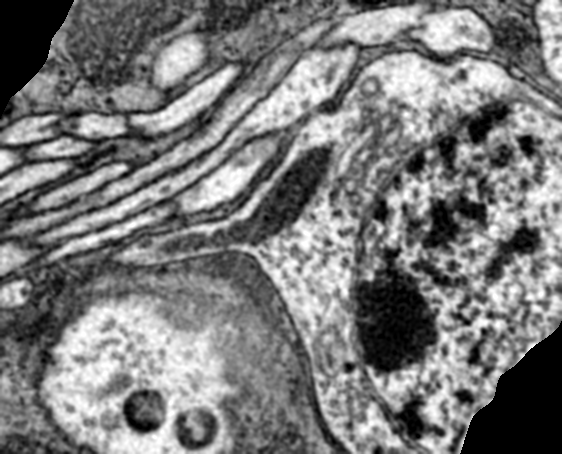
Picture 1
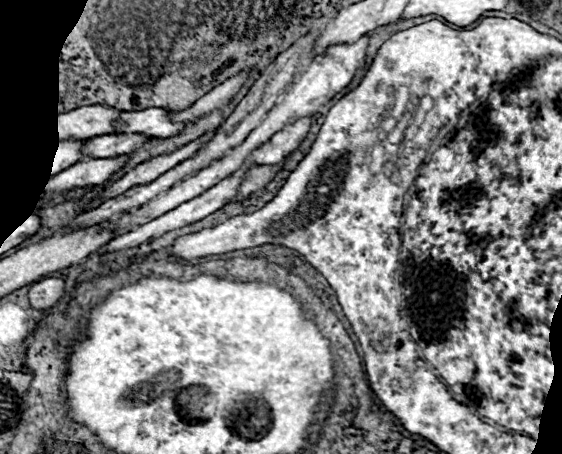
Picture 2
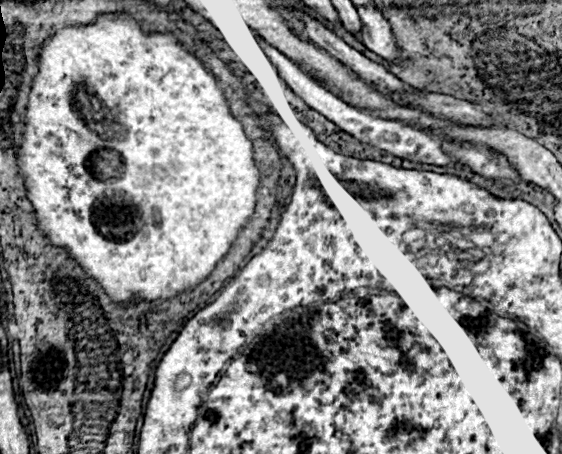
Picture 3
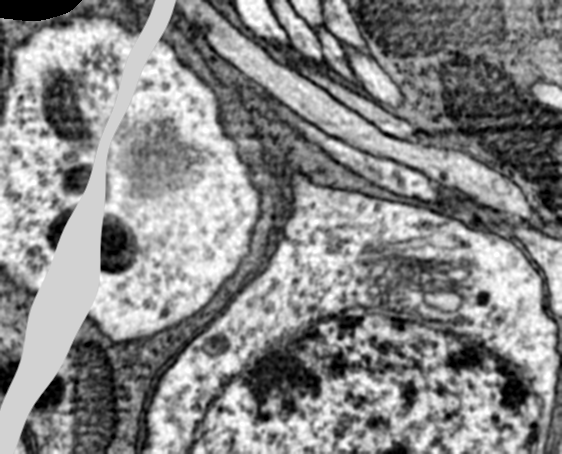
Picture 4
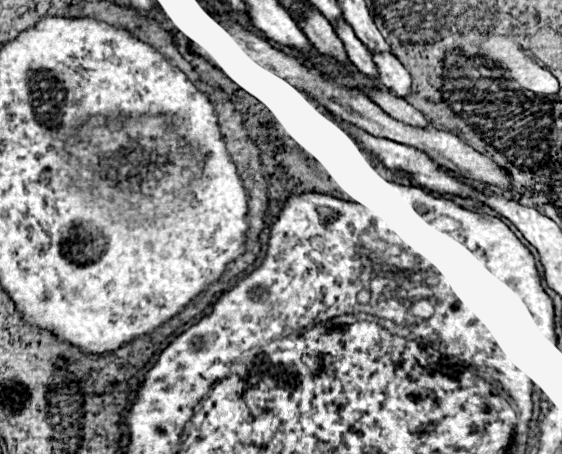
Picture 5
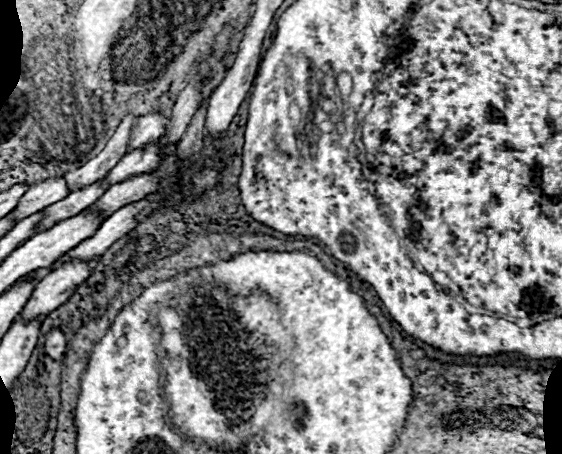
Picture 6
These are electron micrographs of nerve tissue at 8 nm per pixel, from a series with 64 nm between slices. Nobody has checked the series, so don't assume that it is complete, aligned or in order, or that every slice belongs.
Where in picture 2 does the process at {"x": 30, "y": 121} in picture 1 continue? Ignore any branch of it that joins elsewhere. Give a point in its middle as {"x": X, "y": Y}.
{"x": 79, "y": 123}

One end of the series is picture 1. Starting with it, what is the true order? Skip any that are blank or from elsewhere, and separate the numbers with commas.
1, 2, 3, 4, 5, 6

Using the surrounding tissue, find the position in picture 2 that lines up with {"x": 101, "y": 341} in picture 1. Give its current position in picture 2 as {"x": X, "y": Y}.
{"x": 144, "y": 340}

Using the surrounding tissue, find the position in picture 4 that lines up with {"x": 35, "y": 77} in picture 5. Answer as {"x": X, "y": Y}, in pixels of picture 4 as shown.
{"x": 45, "y": 69}

